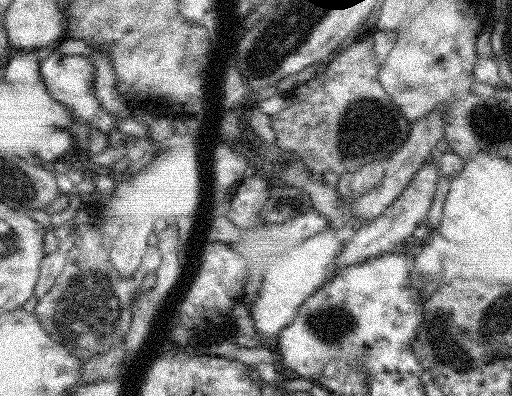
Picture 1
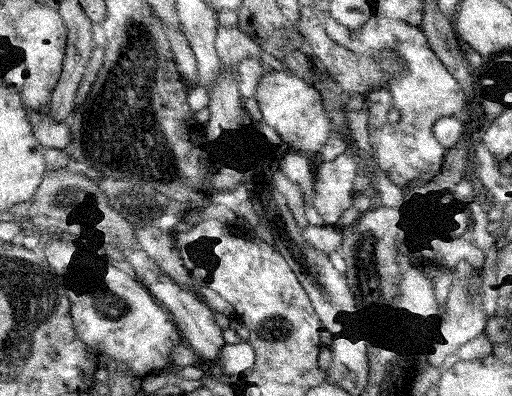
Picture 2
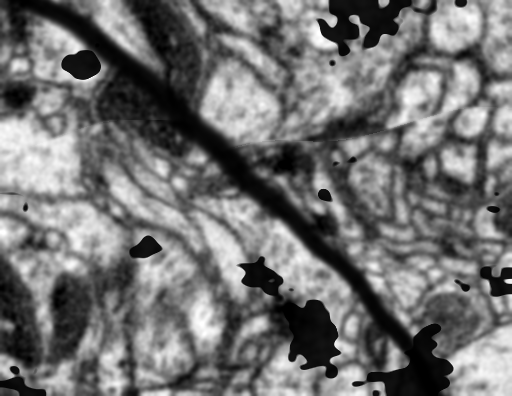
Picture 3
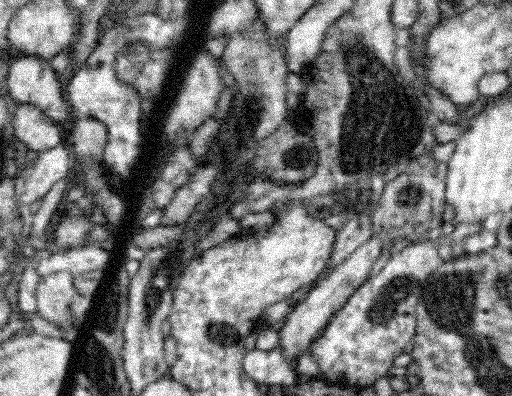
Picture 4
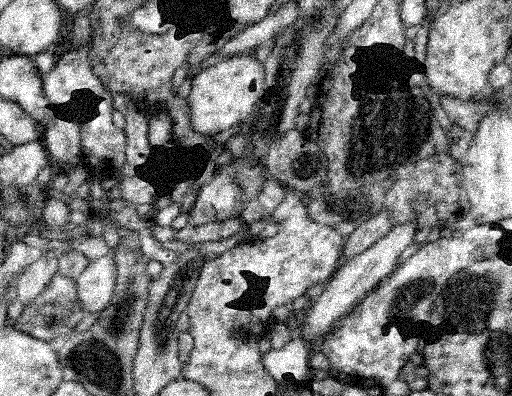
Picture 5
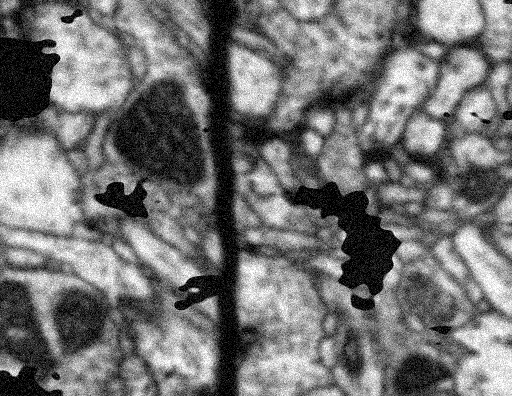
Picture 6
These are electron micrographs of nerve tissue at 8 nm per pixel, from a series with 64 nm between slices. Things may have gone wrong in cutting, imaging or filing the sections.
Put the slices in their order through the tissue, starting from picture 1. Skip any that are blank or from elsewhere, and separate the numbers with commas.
1, 3, 6, 5, 4, 2

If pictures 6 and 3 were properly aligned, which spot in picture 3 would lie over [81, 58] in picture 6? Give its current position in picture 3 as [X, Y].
[66, 43]

